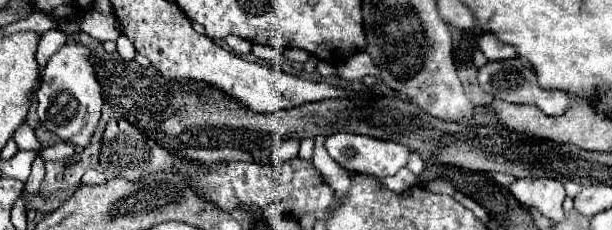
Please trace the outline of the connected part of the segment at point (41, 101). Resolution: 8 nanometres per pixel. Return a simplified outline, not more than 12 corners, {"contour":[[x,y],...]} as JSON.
{"contour":[[81,44],[49,58],[37,114],[69,144],[91,144],[103,106]]}

